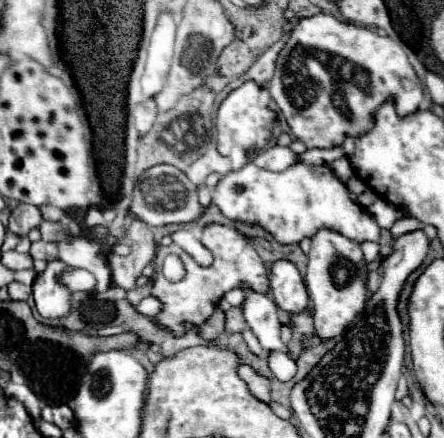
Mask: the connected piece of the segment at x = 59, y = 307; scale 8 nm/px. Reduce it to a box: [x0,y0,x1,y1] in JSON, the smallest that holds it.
[33,260,73,318]

